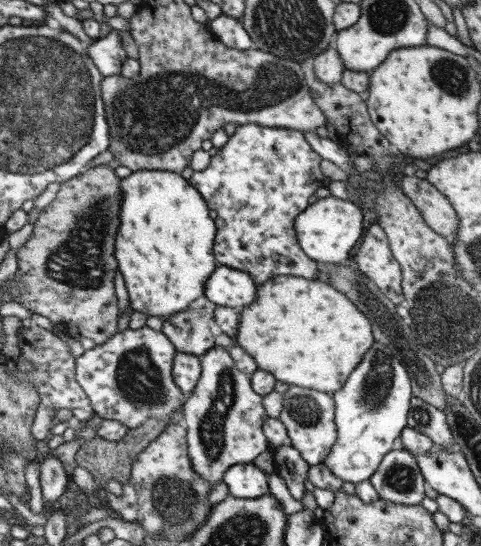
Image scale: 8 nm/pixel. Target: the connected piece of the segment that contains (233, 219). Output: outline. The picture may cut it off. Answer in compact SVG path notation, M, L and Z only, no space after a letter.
M248 123L238 125L234 132L228 137L226 144L223 144L214 156L210 157L207 168L202 171L192 172L190 179L187 181L192 188L196 189L201 197L205 200L207 207L216 212L216 218L213 220L215 224L215 239L213 242L213 257L216 265L224 265L234 270L241 270L252 278L254 284L262 284L266 282L270 276L284 276L284 274L290 274L290 276L300 276L300 278L312 278L312 274L316 272L316 268L319 265L315 263L311 258L308 258L302 249L298 246L295 230L293 229L294 217L302 212L313 199L314 190L316 188L326 187L328 188L330 182L322 176L319 169L320 156L316 154L310 148L310 145L306 142L305 136L299 130L292 130L287 128L278 127L263 127L259 124Z

